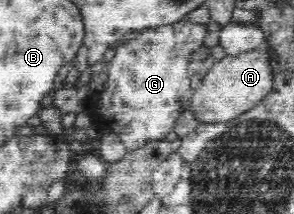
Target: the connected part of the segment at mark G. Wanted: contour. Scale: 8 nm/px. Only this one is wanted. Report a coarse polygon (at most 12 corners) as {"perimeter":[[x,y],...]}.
{"perimeter":[[206,23],[141,28],[114,50],[93,124],[127,150],[166,138]]}

